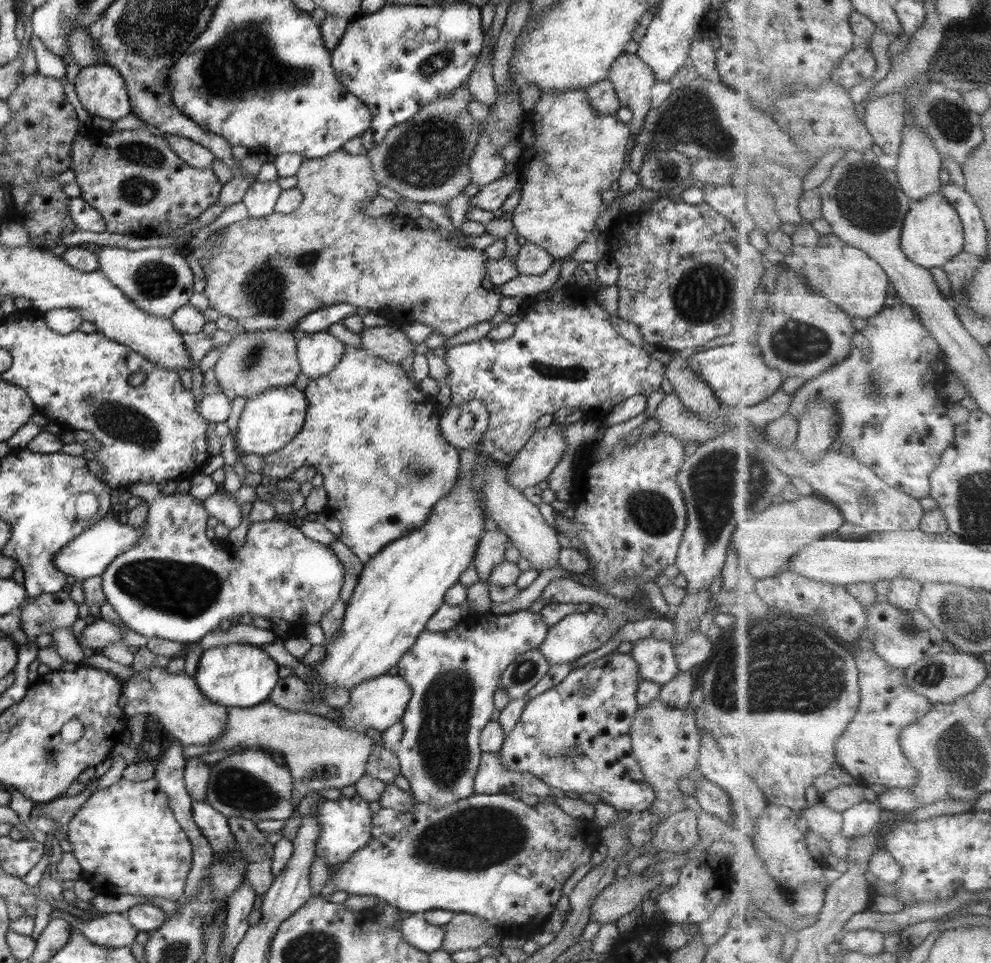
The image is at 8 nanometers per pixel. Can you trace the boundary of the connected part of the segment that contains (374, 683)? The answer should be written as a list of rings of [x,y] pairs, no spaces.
[[[387,673],[362,682],[362,685],[354,688],[349,694],[350,703],[344,709],[336,709],[334,715],[328,716],[328,720],[357,734],[381,734],[401,721],[411,700],[412,690],[400,676]]]

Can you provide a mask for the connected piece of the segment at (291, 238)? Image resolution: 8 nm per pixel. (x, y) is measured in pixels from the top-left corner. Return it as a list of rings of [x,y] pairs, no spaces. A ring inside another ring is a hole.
[[[340,149],[324,158],[304,159],[299,168],[299,172],[295,176],[298,181],[295,188],[298,188],[302,194],[301,206],[298,206],[295,212],[291,214],[274,212],[263,218],[249,217],[224,227],[221,230],[221,242],[217,244],[217,250],[212,251],[210,257],[206,255],[202,259],[201,267],[206,276],[206,286],[203,293],[208,298],[209,308],[216,310],[221,316],[228,316],[234,319],[240,327],[244,328],[245,332],[255,333],[267,330],[290,331],[297,326],[300,319],[308,314],[312,314],[312,312],[320,311],[326,306],[350,304],[356,308],[367,308],[370,312],[377,313],[383,317],[388,313],[392,314],[392,312],[394,314],[408,316],[408,320],[426,324],[426,326],[432,328],[434,333],[449,338],[458,334],[458,332],[464,332],[464,330],[470,328],[470,326],[474,326],[474,324],[488,322],[498,312],[501,312],[501,293],[484,288],[482,280],[488,276],[488,278],[494,281],[494,285],[500,287],[506,284],[506,282],[510,282],[512,278],[516,278],[519,272],[516,269],[516,265],[510,261],[510,258],[501,257],[498,260],[492,260],[488,258],[486,253],[484,254],[484,252],[476,247],[451,243],[448,240],[444,240],[441,234],[436,231],[420,229],[415,219],[405,216],[399,211],[378,218],[372,218],[363,214],[361,205],[379,194],[379,183],[373,178],[373,168],[370,159],[366,155],[353,155],[344,149]]]

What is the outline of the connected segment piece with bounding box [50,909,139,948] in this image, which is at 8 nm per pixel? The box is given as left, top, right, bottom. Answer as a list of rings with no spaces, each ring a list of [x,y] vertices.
[[[53,909],[51,918],[64,918],[70,922],[72,929],[79,931],[90,942],[98,946],[118,947],[132,946],[136,936],[139,934],[136,928],[130,924],[126,913],[116,912],[114,914],[102,913],[102,916],[83,922],[81,918],[67,911]]]

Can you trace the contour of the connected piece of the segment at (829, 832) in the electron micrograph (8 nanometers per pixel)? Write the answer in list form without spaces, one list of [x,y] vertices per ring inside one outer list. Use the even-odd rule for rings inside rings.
[[[824,802],[803,809],[802,812],[808,822],[809,830],[823,834],[830,841],[838,833],[844,832],[844,812],[837,812]]]

